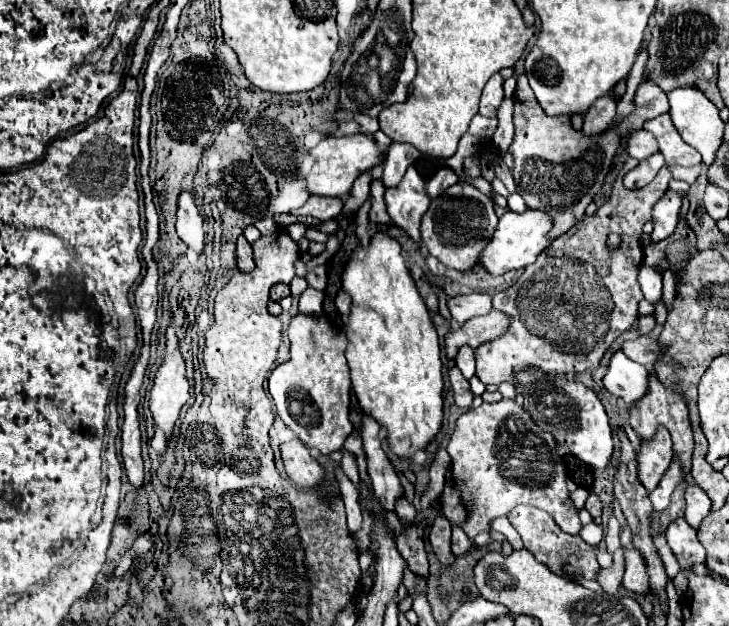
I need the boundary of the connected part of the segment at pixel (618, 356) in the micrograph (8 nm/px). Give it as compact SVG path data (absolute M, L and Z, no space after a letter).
M618 350L610 358L602 384L610 394L622 398L626 404L632 404L648 390L648 370L636 362L630 362L630 358Z

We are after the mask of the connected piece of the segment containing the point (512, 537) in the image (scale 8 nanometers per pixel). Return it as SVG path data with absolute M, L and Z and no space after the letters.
M496 518L496 520L490 524L490 528L496 530L496 532L502 532L502 534L510 540L510 544L514 546L514 550L523 548L523 542L518 538L518 532L512 528L512 524L508 522L508 518Z

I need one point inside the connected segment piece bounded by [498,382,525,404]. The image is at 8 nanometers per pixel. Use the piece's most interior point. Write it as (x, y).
(507, 389)

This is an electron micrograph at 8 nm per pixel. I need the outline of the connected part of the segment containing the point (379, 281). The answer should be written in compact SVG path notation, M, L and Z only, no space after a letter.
M376 232L370 244L364 246L364 258L352 258L342 272L342 290L350 294L352 306L348 314L348 348L346 360L350 366L350 380L360 408L374 416L388 428L388 442L394 454L402 458L414 456L416 450L424 450L426 444L438 434L442 426L442 362L438 334L432 324L430 312L418 294L414 278L402 256L398 240L384 232Z

